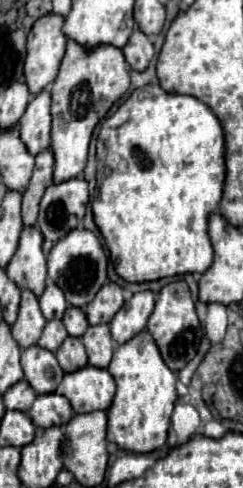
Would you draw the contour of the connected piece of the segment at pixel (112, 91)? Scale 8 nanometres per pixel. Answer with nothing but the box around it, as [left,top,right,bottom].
[51,40,129,180]

